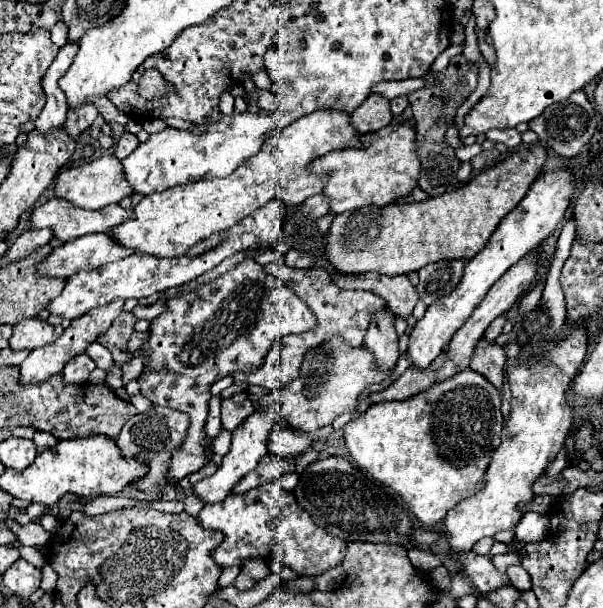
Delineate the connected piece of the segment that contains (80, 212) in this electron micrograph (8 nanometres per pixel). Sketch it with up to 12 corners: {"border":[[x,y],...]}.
{"border":[[51,199],[31,213],[31,227],[51,227],[71,241],[101,233],[131,217],[131,209],[107,205],[89,211]]}

